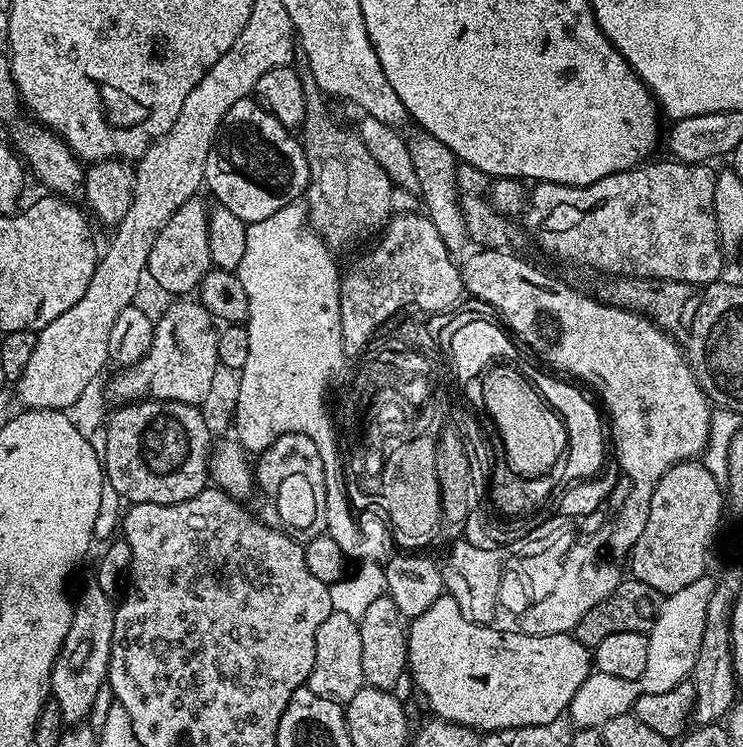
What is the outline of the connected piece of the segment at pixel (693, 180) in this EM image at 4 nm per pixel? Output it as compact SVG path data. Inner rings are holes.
M663 159L657 164L645 162L636 168L627 168L625 172L615 172L586 186L537 183L527 197L523 227L546 255L568 264L593 268L596 274L649 276L693 286L715 284L723 277L720 275L724 272L726 259L714 218L716 172L708 164L684 164L681 160Z

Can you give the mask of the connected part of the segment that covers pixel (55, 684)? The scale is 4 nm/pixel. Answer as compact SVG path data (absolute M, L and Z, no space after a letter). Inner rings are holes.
M96 582L74 600L70 630L62 642L62 650L52 667L51 699L60 707L60 714L68 726L76 726L87 721L98 690L108 679L112 635L116 609L114 600L102 592Z

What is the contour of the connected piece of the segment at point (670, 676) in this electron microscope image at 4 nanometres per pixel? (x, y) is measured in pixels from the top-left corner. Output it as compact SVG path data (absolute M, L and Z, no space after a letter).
M706 574L698 578L698 582L690 582L690 586L667 597L660 608L661 616L656 616L651 621L650 631L647 633L646 670L642 670L642 678L627 680L595 670L589 672L586 682L578 686L578 694L574 694L570 702L567 719L572 719L577 729L600 729L606 722L610 722L610 718L618 718L631 712L634 702L638 702L642 694L663 694L664 691L674 690L674 686L689 679L694 670L694 661L698 658L698 646L702 646L706 608L710 603L710 594L714 594L715 585L715 579Z

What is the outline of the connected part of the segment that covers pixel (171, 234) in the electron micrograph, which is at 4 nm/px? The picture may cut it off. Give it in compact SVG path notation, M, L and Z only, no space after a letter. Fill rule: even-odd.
M200 198L182 202L178 210L162 226L158 238L154 238L154 246L150 246L147 275L164 292L173 292L176 298L183 297L191 290L199 289L202 278L212 271L214 265L210 256L210 238L208 237L209 209L204 208Z

